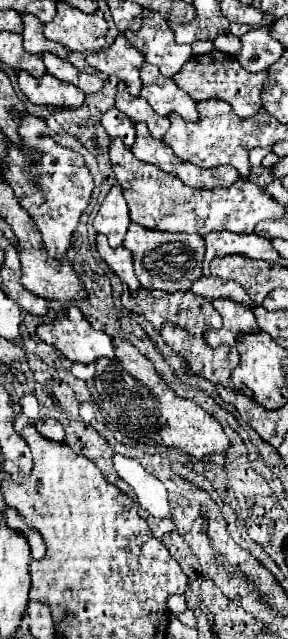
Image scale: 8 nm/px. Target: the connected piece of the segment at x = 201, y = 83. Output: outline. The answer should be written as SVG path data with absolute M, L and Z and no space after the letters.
M218 50L206 54L206 56L194 56L192 60L188 60L184 64L184 68L174 76L174 82L184 88L196 102L200 100L208 100L208 98L218 98L224 100L232 106L232 110L240 116L240 118L248 118L252 114L256 114L262 108L262 100L260 100L260 92L262 92L262 84L266 80L266 72L258 72L258 74L250 74L246 72L230 54L222 54Z

